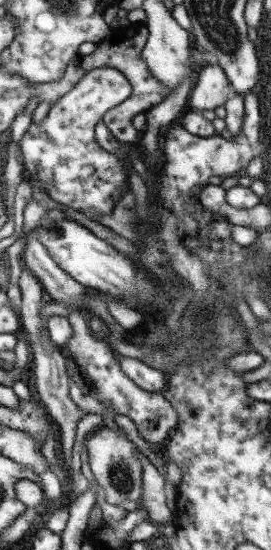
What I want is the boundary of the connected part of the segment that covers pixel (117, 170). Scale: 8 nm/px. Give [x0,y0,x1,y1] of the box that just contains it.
[19,67,130,221]

